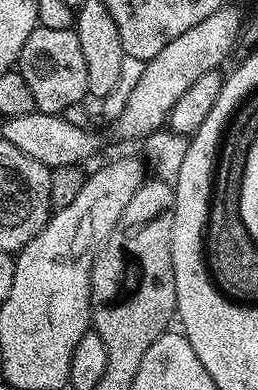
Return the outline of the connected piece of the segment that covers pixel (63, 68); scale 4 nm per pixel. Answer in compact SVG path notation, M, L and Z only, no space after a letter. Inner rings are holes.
M35 27L25 38L25 46L19 52L17 70L29 82L29 91L38 111L54 116L69 106L80 103L88 95L85 58L81 55L81 42L77 42L74 27L65 30L49 30Z

